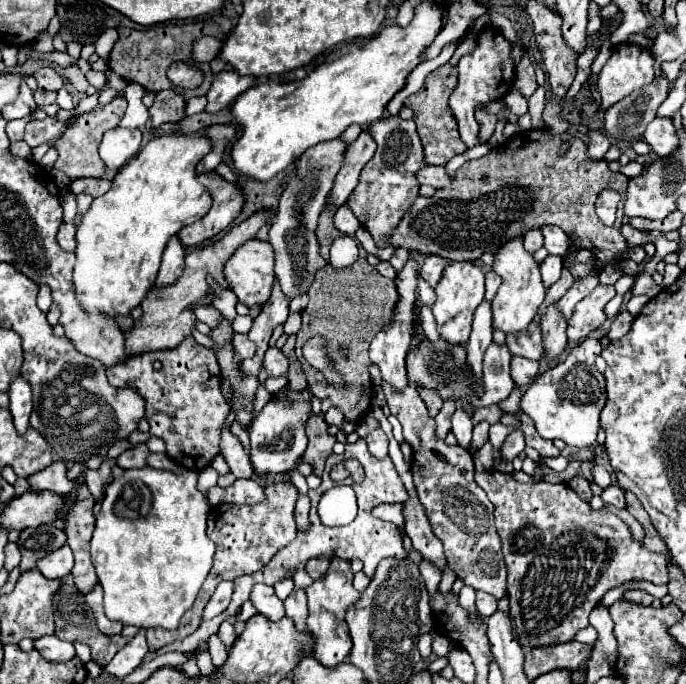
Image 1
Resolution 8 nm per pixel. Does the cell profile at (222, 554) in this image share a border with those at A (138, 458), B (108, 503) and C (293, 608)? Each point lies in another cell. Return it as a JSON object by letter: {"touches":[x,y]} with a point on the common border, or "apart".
{"A":"apart","B":{"touches":[203,582]},"C":"apart"}

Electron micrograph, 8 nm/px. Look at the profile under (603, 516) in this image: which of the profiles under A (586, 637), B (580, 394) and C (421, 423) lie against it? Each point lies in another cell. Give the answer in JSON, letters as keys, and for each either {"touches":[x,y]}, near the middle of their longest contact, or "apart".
{"A":{"touches":[579,630]},"B":"apart","C":{"touches":[495,528]}}

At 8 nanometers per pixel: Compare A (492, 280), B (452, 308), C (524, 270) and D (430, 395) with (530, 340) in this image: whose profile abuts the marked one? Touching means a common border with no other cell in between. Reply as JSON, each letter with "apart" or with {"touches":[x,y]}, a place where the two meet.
{"A":"apart","B":"apart","C":{"touches":[521,332]},"D":"apart"}

